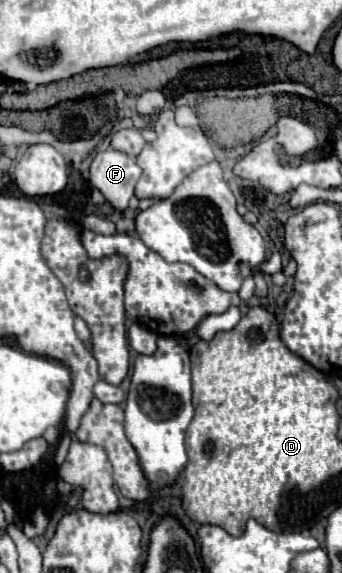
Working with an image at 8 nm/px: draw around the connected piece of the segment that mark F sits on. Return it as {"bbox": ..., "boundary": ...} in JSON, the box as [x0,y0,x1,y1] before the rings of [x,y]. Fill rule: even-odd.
{"bbox":[90,148,142,210],"boundary":[[[114,148],[98,152],[90,166],[90,184],[98,188],[116,210],[128,208],[140,176],[142,168],[136,164],[136,158]]]}

